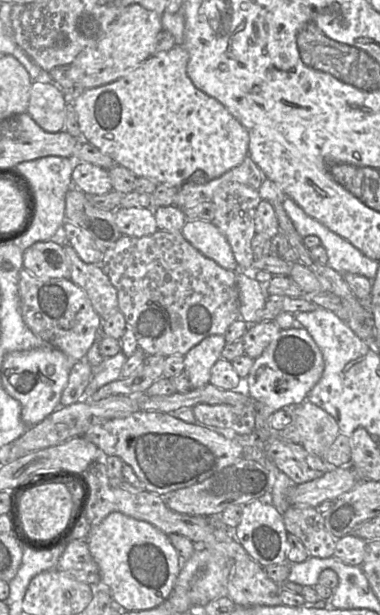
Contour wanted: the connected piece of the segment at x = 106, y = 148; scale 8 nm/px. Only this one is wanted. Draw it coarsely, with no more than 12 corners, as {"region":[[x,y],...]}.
{"region":[[186,49],[73,101],[82,139],[178,188],[240,165],[249,134]]}

